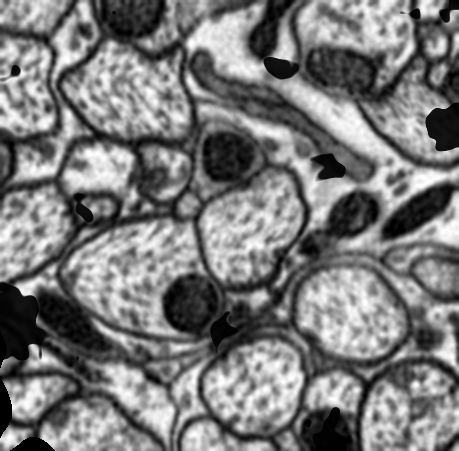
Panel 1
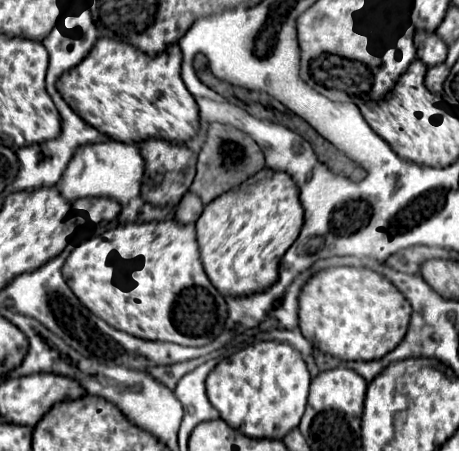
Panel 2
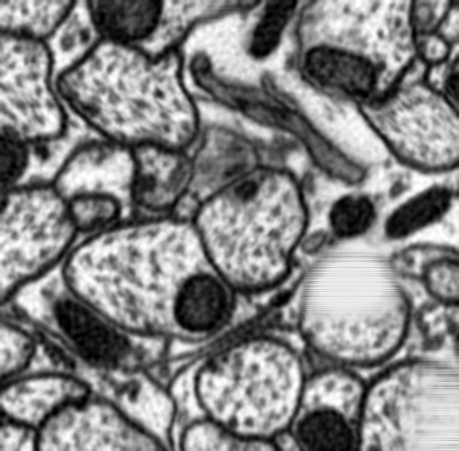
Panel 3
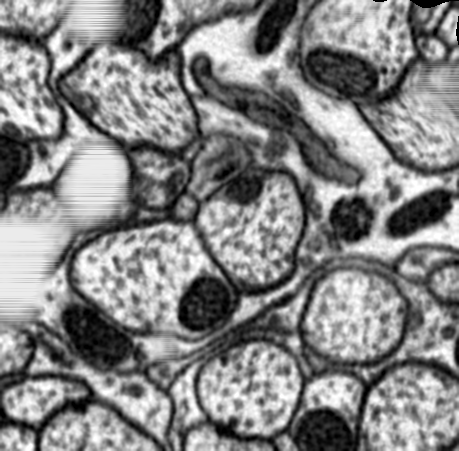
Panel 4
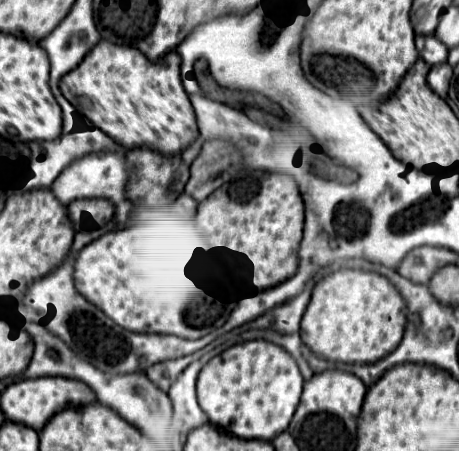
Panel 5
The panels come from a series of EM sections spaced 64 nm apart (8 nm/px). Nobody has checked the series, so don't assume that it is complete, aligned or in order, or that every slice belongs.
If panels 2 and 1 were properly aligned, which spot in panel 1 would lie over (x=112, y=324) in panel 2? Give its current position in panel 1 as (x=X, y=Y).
(x=113, y=322)

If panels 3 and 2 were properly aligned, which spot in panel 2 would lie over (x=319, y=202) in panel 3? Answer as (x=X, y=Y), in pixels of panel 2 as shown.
(x=317, y=204)

